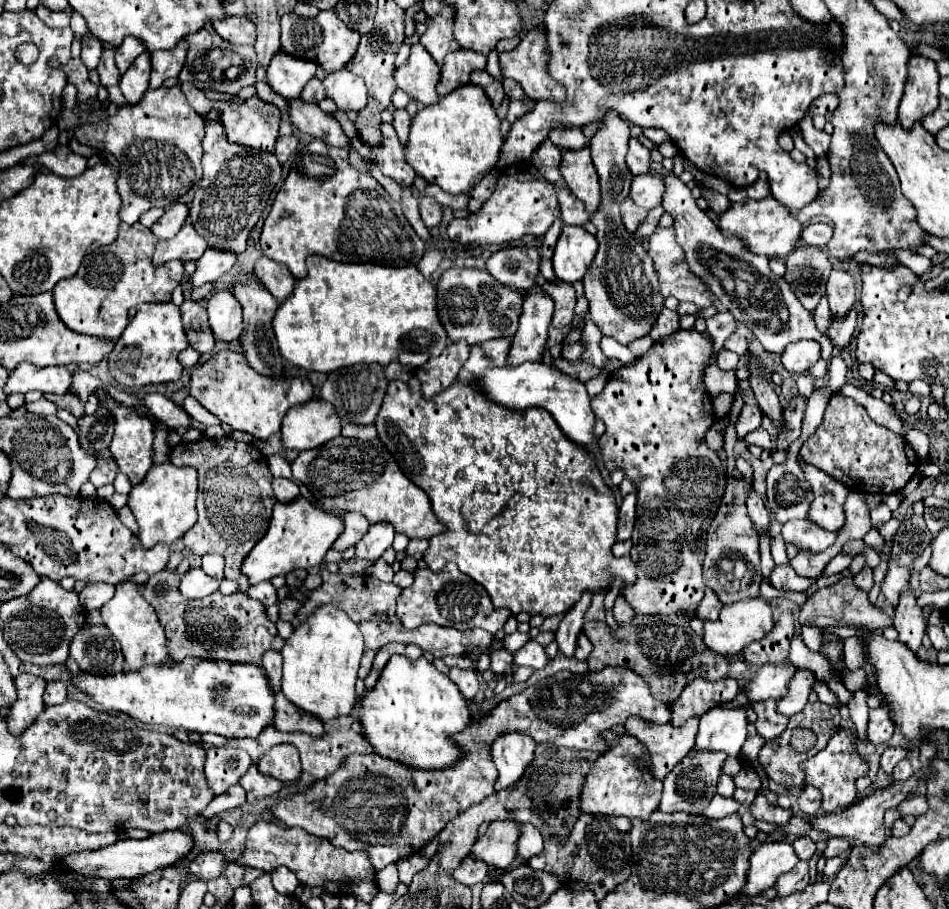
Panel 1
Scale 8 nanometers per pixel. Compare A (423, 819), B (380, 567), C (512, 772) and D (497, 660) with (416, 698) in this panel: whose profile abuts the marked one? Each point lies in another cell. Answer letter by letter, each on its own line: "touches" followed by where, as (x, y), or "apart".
A: touches (436, 767)
B: apart
C: apart
D: apart

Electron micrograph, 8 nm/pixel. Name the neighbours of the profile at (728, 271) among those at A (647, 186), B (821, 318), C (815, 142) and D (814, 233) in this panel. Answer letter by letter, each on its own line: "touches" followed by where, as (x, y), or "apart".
A: touches (664, 190)
B: touches (815, 322)
C: apart
D: apart

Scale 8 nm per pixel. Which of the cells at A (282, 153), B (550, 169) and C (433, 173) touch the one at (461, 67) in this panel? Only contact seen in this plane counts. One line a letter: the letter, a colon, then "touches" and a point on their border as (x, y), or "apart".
A: apart
B: apart
C: touches (454, 89)

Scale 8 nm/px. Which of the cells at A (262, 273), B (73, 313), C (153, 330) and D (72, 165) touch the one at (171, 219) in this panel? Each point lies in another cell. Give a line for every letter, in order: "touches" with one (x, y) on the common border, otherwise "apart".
A: apart
B: touches (154, 234)
C: apart
D: apart

